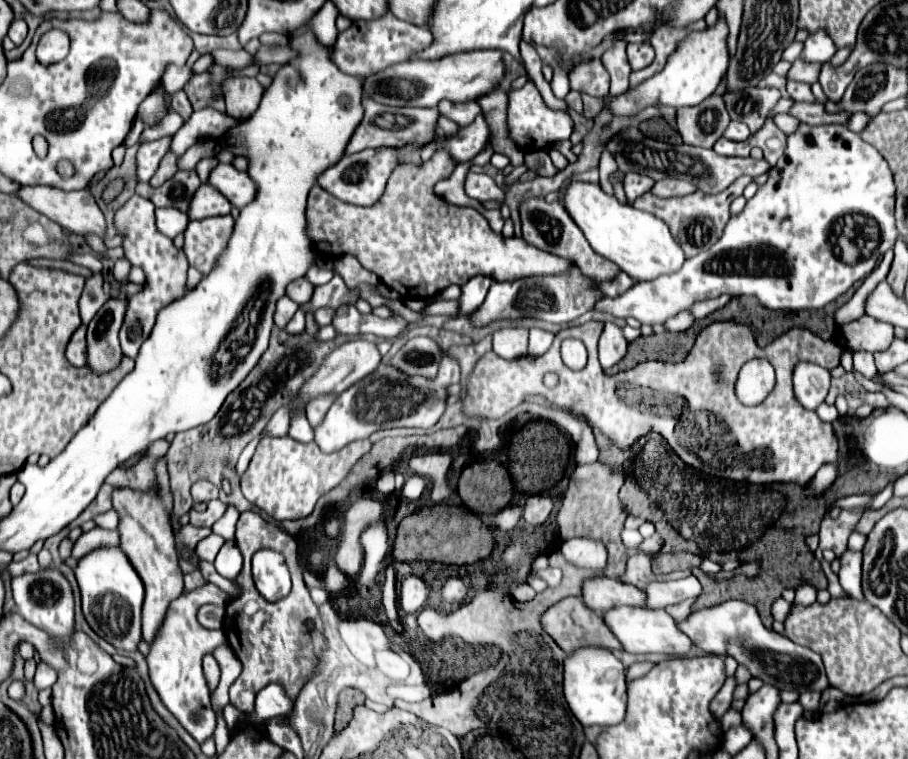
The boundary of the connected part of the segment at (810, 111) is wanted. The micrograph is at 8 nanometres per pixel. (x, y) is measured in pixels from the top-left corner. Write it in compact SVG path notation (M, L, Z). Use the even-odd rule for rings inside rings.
M796 103L790 109L790 115L798 117L798 121L804 121L808 125L824 125L824 123L848 123L850 113L826 113L824 105L814 103Z

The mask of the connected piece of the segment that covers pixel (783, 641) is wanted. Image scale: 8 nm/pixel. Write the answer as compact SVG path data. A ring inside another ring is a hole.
M732 599L710 609L694 611L682 623L678 623L678 629L682 629L682 633L686 633L692 643L698 645L704 653L724 657L730 655L738 661L738 665L744 665L752 677L758 677L764 683L774 685L776 689L782 689L782 681L790 681L792 685L808 691L818 689L820 693L830 687L820 655L788 641L788 637L772 629L766 629L754 605L746 601Z

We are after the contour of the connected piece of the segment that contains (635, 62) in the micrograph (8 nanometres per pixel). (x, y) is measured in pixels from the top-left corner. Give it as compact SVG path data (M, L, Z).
M638 43L638 45L628 45L628 61L632 71L644 69L652 63L654 59L654 49L648 43Z

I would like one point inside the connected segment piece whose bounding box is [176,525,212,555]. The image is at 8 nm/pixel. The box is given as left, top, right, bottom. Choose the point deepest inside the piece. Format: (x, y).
(188, 535)

